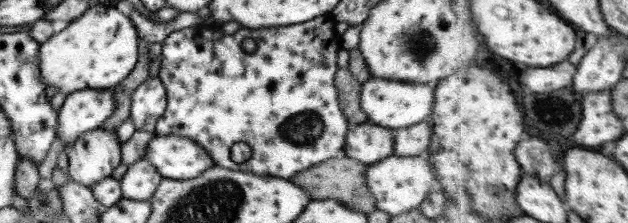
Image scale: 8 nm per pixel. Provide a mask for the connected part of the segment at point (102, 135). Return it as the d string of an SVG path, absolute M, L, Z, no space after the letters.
M97 127L81 134L73 146L65 148L69 177L77 184L90 187L111 173L122 163L121 146L115 129Z

